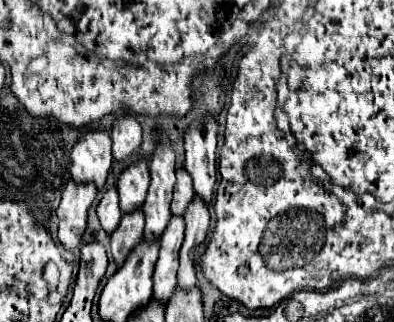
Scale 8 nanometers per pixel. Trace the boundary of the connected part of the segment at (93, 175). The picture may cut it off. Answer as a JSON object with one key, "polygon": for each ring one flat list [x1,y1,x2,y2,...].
{"polygon":[[88,131,86,135,82,135,82,139,76,143,76,147,72,149,72,179,76,185,84,185,84,183,94,183,96,189,104,189,110,167,112,167,112,141,110,141,110,133,108,131]]}

